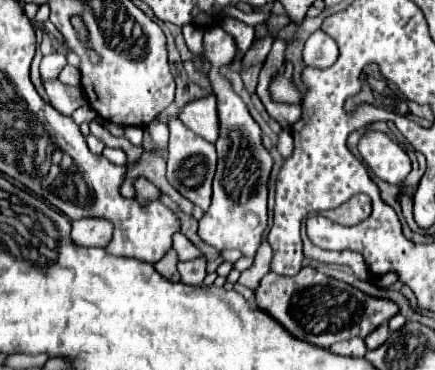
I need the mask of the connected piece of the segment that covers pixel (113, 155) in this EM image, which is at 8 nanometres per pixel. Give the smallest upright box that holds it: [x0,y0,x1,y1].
[102,147,126,165]

